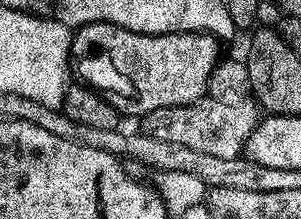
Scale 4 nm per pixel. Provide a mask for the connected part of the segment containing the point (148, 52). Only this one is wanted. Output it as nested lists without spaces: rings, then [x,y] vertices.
[[[84,24],[73,37],[71,64],[82,81],[94,92],[104,94],[117,111],[129,116],[157,112],[167,108],[183,108],[202,99],[209,91],[209,79],[222,59],[222,45],[207,32],[168,32],[162,36],[145,36],[114,24]]]

